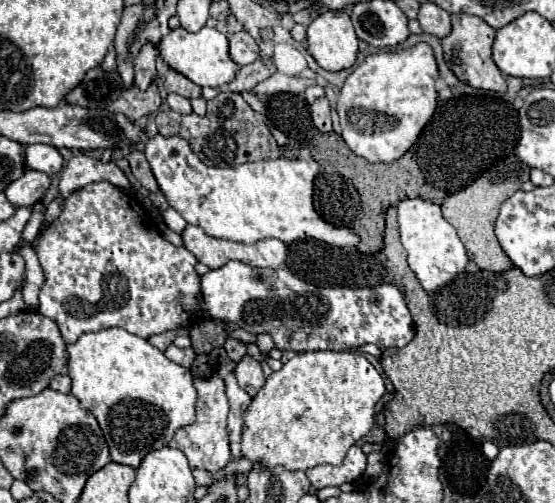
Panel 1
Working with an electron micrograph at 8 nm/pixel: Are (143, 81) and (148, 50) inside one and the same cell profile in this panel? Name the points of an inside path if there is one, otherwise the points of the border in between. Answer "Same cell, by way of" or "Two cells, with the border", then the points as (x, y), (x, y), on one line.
Same cell, by way of (149, 74)

